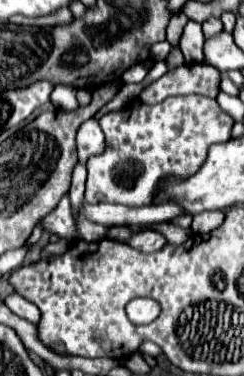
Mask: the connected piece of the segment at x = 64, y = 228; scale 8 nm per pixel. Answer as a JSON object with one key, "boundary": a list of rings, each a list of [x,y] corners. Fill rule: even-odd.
{"boundary":[[[65,195],[59,205],[41,221],[41,225],[45,227],[45,231],[55,233],[59,237],[65,237],[67,241],[75,241],[77,239],[77,223],[71,215],[71,203],[69,203],[69,195]]]}

